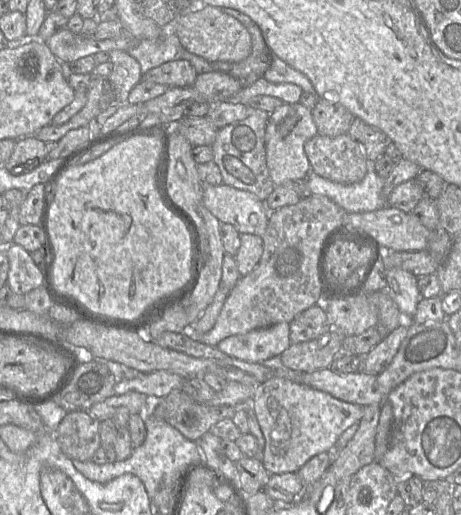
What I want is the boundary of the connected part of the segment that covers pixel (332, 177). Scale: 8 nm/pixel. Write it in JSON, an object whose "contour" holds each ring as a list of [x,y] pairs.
{"contour":[[[348,133],[335,137],[317,134],[305,143],[304,150],[312,171],[330,181],[350,185],[362,181],[367,173],[368,159],[361,145]]]}

